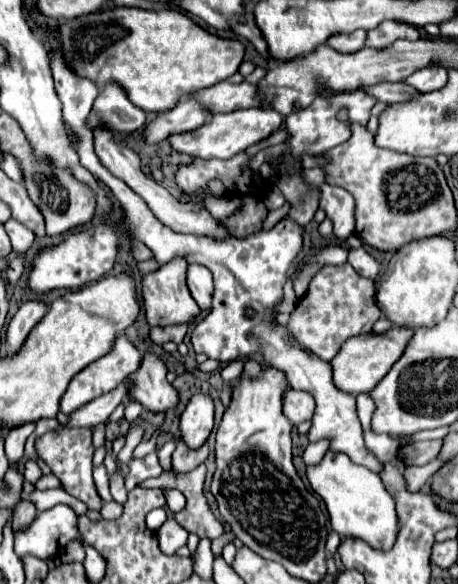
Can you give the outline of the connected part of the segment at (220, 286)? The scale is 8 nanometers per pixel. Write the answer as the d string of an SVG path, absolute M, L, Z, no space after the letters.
M30 22L30 28L40 34L48 56L50 56L50 66L54 74L54 84L56 84L56 94L62 102L62 112L64 112L64 122L76 132L78 142L76 150L80 154L82 166L88 166L88 170L104 182L112 194L120 200L122 210L126 214L128 226L136 234L140 242L144 242L156 256L158 264L166 264L176 256L182 256L188 260L188 264L198 262L204 264L212 274L214 274L214 286L216 292L212 296L212 310L196 322L194 332L192 332L192 346L196 354L206 354L212 360L218 360L222 364L238 360L238 358L248 358L252 354L262 354L266 362L274 364L276 368L286 372L288 382L296 390L310 392L316 400L316 412L312 418L312 428L308 432L310 442L318 440L328 440L330 450L334 452L344 452L350 456L352 462L362 464L370 468L372 472L380 474L382 462L366 448L364 444L364 430L362 424L356 416L356 398L352 394L340 392L332 384L332 370L330 364L316 358L312 352L308 354L290 334L286 328L272 328L272 306L280 302L282 298L282 286L288 280L288 268L296 254L302 248L302 226L290 220L280 220L272 230L262 230L258 234L252 234L244 240L230 238L230 242L216 242L216 238L200 238L196 234L176 234L174 230L168 230L154 214L148 210L144 200L138 194L132 194L124 182L120 182L116 176L108 174L104 166L100 166L100 160L94 154L94 142L92 142L92 132L86 126L86 116L90 114L94 98L100 94L94 82L76 76L68 64L64 64L62 54L60 54L60 42L52 36L48 36L44 30L40 30L36 24Z

